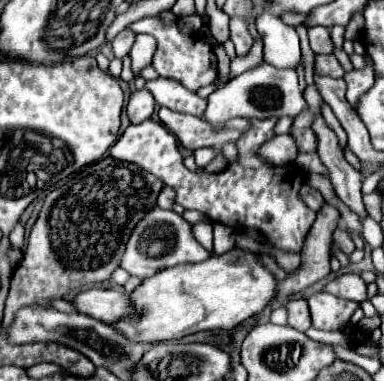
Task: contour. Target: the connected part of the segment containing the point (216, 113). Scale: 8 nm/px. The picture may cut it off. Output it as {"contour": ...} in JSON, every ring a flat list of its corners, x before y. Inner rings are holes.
{"contour":[[260,63,258,67,252,67,244,71,242,75,228,81,224,87,214,91,208,97,208,109,204,113,204,119,210,121,214,127,222,127,224,121,232,117,296,117,302,109,306,109,306,101,302,97,302,91,298,89,298,77,292,69,274,69,268,63]]}

